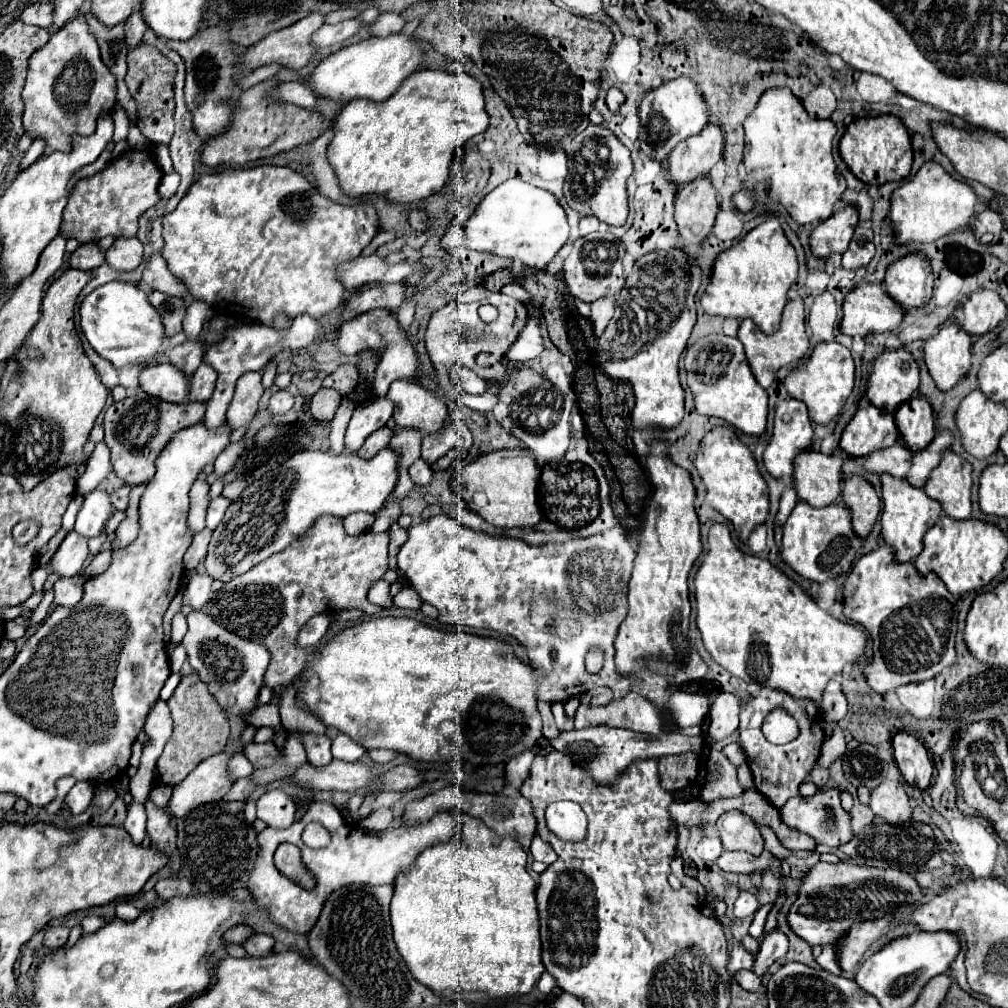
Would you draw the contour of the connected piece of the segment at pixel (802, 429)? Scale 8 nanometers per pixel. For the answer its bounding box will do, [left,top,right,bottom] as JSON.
[763,399,813,485]

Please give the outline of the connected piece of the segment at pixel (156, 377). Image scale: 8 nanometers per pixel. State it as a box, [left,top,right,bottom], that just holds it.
[141,363,189,403]

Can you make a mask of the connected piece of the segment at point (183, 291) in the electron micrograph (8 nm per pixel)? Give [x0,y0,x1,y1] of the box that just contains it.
[141,255,189,301]

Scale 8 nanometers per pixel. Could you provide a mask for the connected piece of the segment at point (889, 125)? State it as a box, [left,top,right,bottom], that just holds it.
[839,115,913,185]

